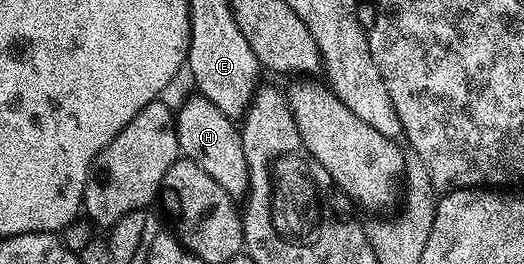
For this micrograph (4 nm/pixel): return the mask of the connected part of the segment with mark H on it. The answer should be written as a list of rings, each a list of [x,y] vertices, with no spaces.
[[[192,94],[180,108],[175,117],[175,137],[179,143],[180,153],[186,159],[197,162],[221,190],[225,190],[232,198],[246,197],[249,186],[249,166],[245,162],[243,149],[243,133],[209,98]]]

